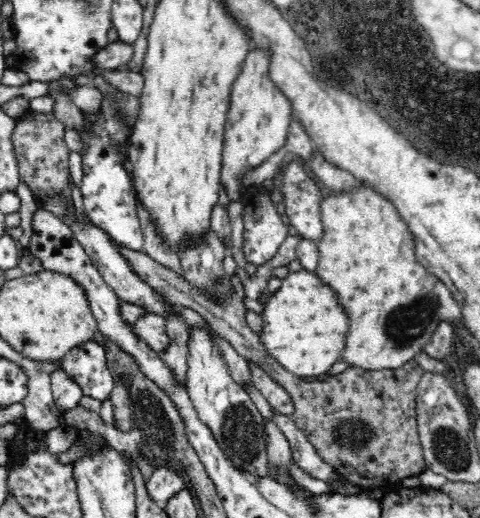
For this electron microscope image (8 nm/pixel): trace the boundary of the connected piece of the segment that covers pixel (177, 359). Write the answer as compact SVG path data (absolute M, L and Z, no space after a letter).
M168 316L165 319L168 348L158 352L158 357L173 373L175 384L187 390L189 338L188 331L186 331L186 323L184 323L184 319L177 318L177 316Z

